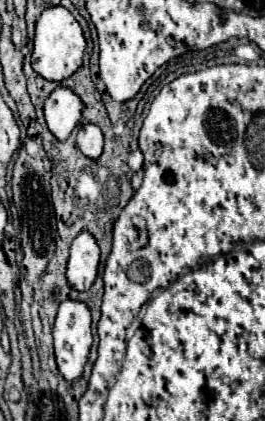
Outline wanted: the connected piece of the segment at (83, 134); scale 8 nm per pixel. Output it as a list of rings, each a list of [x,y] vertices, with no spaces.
[[[83,125],[77,133],[77,147],[81,149],[81,153],[89,159],[99,159],[99,155],[103,153],[103,133],[97,125]]]

